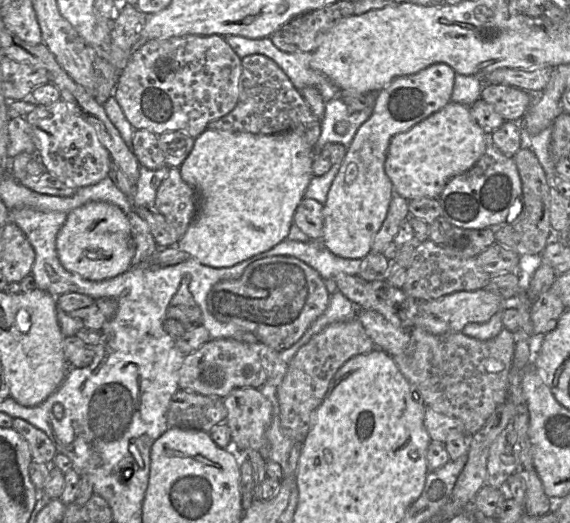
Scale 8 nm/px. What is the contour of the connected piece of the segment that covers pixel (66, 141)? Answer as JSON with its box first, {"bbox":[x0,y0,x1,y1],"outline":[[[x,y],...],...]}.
{"bbox":[27,100,112,188],"outline":[[[63,100],[51,105],[37,105],[27,116],[36,138],[37,158],[43,164],[45,170],[68,186],[82,188],[97,184],[109,175],[112,159],[108,150],[100,142],[95,128]]]}

